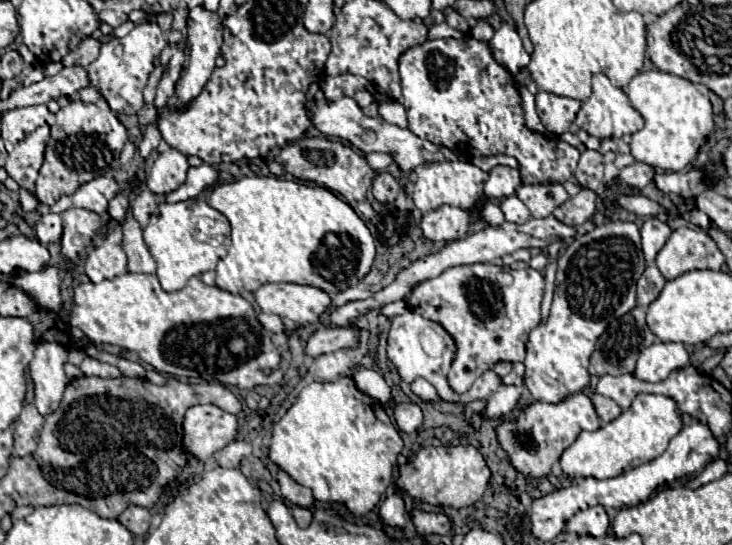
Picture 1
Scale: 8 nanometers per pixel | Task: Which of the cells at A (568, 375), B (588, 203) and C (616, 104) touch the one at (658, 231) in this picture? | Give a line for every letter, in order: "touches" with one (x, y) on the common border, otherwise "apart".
A: touches (641, 247)
B: apart
C: apart

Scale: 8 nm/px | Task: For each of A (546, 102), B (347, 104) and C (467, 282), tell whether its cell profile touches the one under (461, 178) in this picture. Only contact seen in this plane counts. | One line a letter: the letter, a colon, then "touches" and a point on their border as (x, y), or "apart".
A: apart
B: touches (443, 161)
C: apart

